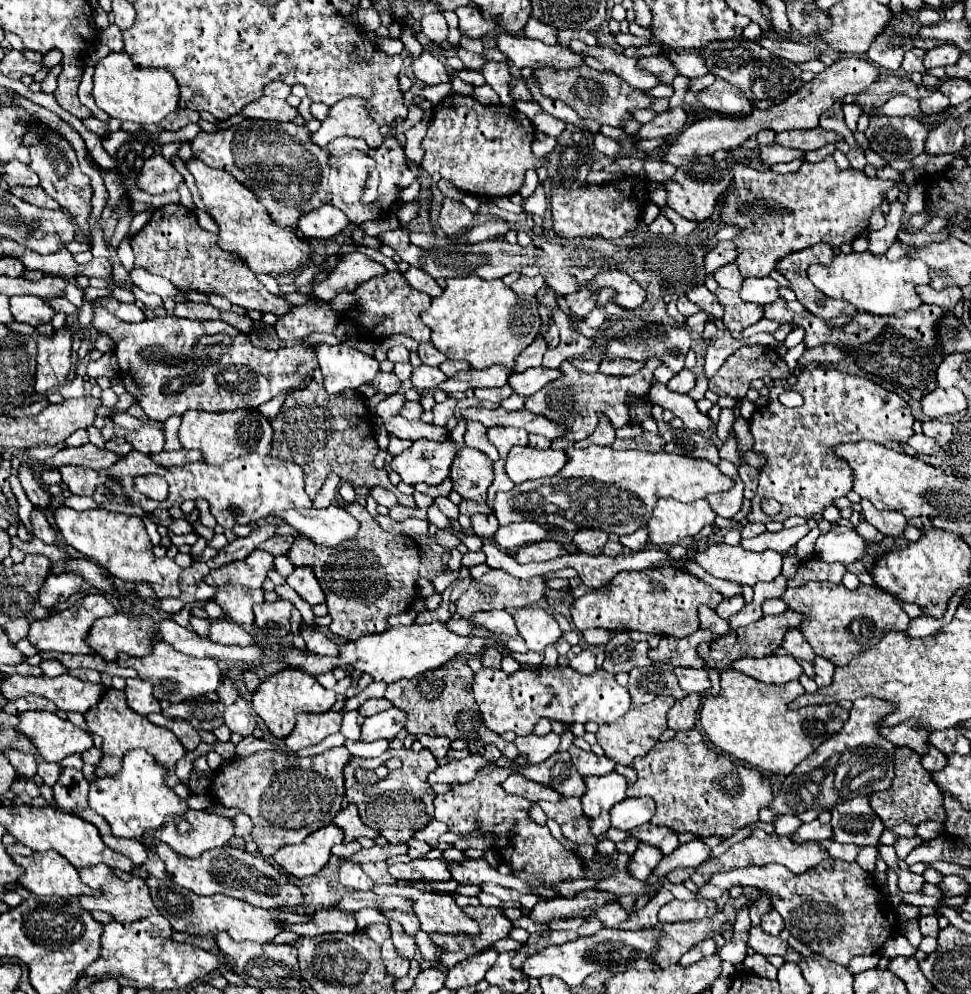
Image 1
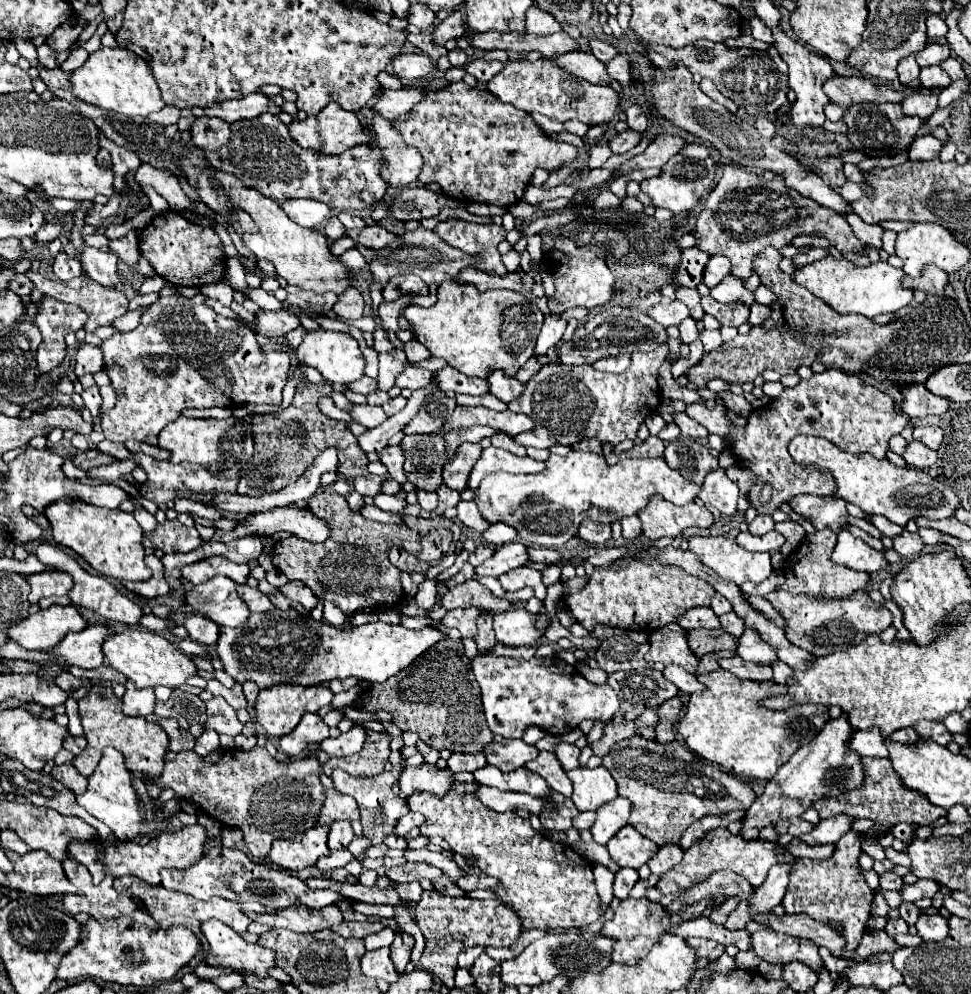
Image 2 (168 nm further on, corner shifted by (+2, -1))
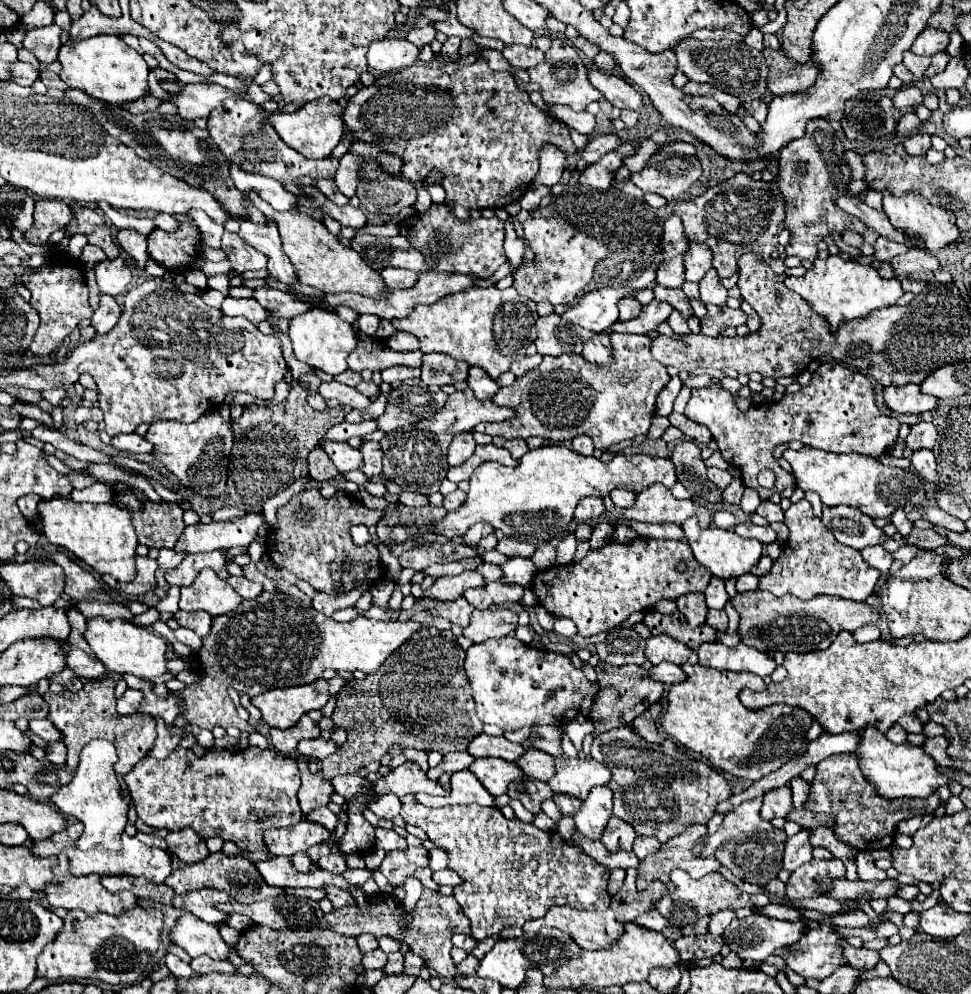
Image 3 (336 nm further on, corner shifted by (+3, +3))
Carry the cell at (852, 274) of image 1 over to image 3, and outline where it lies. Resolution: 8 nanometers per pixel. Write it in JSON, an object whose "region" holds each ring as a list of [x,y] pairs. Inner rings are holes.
{"region":[[[829,256],[827,260],[815,260],[813,270],[807,270],[805,276],[789,276],[785,278],[785,286],[793,292],[797,292],[819,316],[823,316],[829,322],[831,330],[837,330],[841,322],[865,318],[869,312],[885,306],[893,306],[899,296],[903,294],[903,288],[899,280],[891,278],[885,280],[877,274],[877,268],[847,262],[841,256]]]}

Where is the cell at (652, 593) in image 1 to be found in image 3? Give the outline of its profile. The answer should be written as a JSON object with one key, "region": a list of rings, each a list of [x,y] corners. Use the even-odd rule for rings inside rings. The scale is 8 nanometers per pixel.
{"region":[[[639,536],[629,544],[609,540],[603,548],[589,550],[581,562],[569,562],[565,566],[555,564],[547,570],[539,570],[531,590],[549,614],[569,618],[575,622],[581,636],[593,636],[625,622],[635,612],[651,610],[655,602],[663,598],[677,600],[681,594],[703,592],[709,578],[709,570],[693,562],[689,544]],[[679,560],[687,564],[687,572],[675,570]]]}

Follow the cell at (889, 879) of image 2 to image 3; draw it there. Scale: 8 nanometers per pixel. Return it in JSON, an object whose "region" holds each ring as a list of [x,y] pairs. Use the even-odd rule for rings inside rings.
{"region":[[[865,852],[865,854],[857,854],[857,876],[859,880],[885,880],[887,874],[879,868],[875,868],[873,858]]]}

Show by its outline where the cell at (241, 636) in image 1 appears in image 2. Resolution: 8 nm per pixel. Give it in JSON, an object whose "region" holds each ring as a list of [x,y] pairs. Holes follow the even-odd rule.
{"region":[[[192,614],[190,618],[186,618],[184,626],[186,626],[190,638],[198,644],[214,646],[220,638],[220,628],[214,626],[214,622],[210,622],[210,618],[202,618],[200,614]]]}

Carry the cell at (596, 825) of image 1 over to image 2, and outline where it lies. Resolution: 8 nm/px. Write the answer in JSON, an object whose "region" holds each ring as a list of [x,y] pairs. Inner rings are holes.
{"region":[[[580,812],[578,818],[574,818],[574,828],[578,830],[590,830],[594,826],[596,812]]]}

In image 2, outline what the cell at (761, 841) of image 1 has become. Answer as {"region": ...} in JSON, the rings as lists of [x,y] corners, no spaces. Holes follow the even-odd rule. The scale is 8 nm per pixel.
{"region":[[[718,828],[718,830],[714,830],[706,838],[706,842],[700,842],[698,846],[688,848],[686,854],[684,854],[684,860],[674,870],[688,876],[689,887],[694,883],[706,880],[710,874],[714,874],[718,870],[724,870],[724,868],[734,870],[736,874],[744,876],[752,886],[760,886],[766,880],[766,874],[768,874],[768,870],[772,866],[776,866],[776,864],[788,864],[788,866],[792,866],[794,862],[796,862],[796,858],[786,848],[782,848],[778,852],[778,844],[774,844],[774,842],[766,842],[766,840],[744,840],[740,834],[734,836],[726,828]]]}

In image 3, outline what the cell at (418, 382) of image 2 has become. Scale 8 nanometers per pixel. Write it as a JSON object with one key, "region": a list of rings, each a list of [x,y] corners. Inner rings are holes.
{"region":[[[393,366],[381,372],[383,382],[391,384],[391,382],[403,382],[407,378],[417,378],[419,376],[419,368],[405,368],[405,366]]]}

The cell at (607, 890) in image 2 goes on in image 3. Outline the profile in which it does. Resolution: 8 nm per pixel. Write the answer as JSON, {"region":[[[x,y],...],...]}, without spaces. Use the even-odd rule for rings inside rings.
{"region":[[[595,786],[593,790],[589,790],[589,796],[581,802],[581,808],[573,814],[575,828],[591,840],[601,838],[601,830],[605,828],[605,822],[613,816],[611,798],[613,792],[607,790],[605,786]]]}

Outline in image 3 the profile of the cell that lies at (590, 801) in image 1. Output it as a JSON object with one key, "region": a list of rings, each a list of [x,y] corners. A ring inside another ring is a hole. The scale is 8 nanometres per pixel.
{"region":[[[559,756],[555,758],[555,774],[547,784],[553,792],[571,794],[581,800],[593,786],[603,786],[609,778],[609,770],[591,758]]]}

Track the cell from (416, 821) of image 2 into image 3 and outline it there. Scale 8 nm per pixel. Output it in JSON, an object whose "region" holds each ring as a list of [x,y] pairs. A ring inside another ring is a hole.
{"region":[[[394,794],[376,795],[375,798],[369,803],[368,808],[377,814],[379,818],[392,820],[395,816],[400,814],[401,801]]]}

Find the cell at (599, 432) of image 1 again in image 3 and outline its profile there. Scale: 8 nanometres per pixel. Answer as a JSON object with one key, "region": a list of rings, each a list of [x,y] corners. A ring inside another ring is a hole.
{"region":[[[577,436],[577,438],[573,438],[573,450],[583,456],[591,456],[593,454],[593,440],[589,436]]]}

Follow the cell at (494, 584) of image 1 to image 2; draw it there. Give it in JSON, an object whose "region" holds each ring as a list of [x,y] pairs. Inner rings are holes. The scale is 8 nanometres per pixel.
{"region":[[[466,580],[464,584],[458,584],[454,588],[450,588],[440,604],[446,610],[454,610],[454,608],[468,608],[468,606],[476,606],[476,608],[486,608],[492,614],[496,612],[504,612],[510,610],[512,604],[504,598],[494,596],[486,586],[482,586],[478,580]]]}

